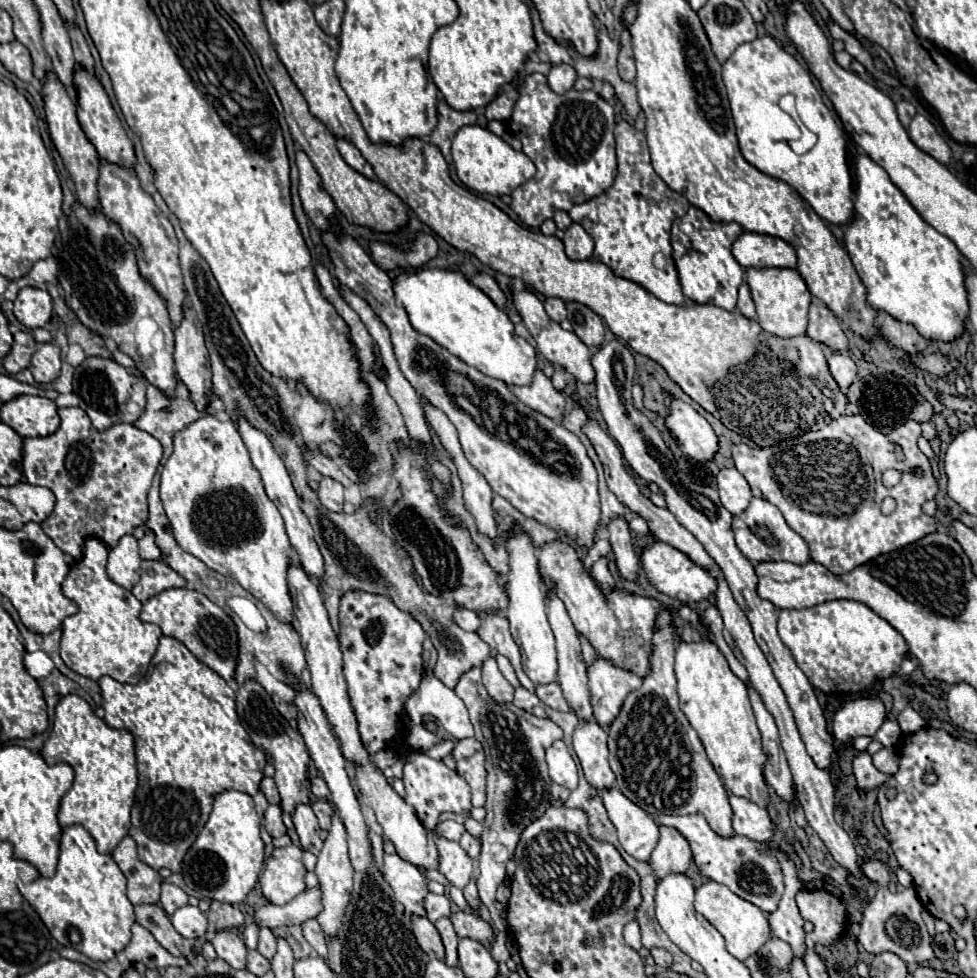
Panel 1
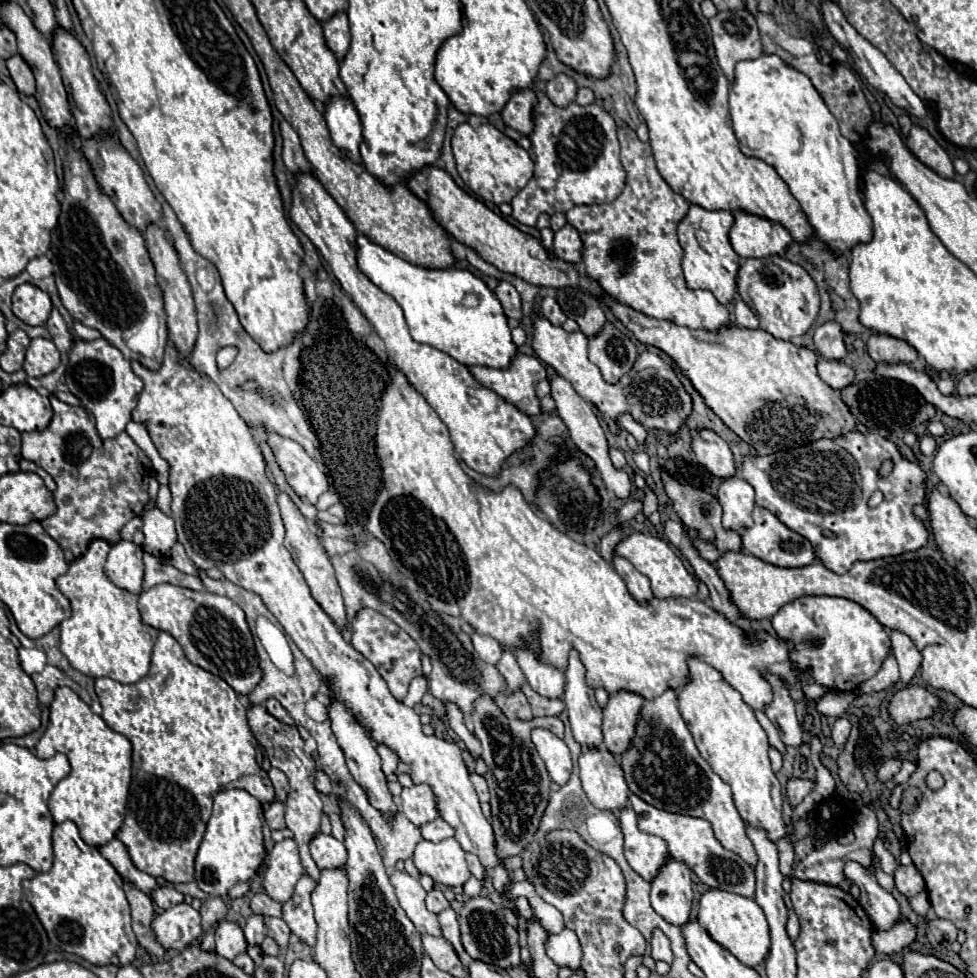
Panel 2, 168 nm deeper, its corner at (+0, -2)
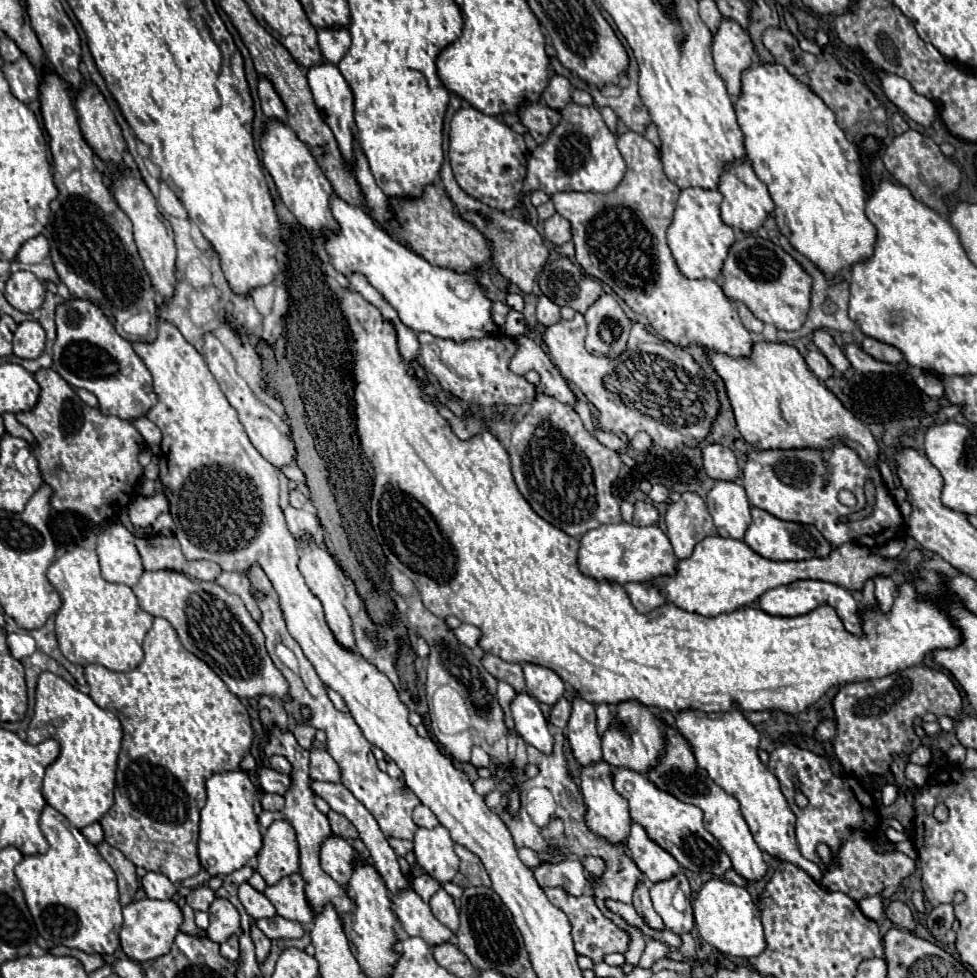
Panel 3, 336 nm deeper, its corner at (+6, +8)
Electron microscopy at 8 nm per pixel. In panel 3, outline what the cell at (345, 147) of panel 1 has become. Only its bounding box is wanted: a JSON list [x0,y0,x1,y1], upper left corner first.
[308,62,356,160]

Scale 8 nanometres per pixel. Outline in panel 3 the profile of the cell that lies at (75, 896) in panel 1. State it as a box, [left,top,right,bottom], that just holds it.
[14,806,122,954]

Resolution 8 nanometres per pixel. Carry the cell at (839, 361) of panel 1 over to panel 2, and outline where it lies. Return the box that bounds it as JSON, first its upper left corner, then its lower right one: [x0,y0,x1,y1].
[818,360,854,390]

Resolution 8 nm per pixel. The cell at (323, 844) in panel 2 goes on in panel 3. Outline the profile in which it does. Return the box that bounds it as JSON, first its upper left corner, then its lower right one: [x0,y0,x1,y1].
[320,836,356,886]

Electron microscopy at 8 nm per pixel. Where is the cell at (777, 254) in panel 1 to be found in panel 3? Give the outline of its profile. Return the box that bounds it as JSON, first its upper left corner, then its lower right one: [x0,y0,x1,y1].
[718,162,774,234]

